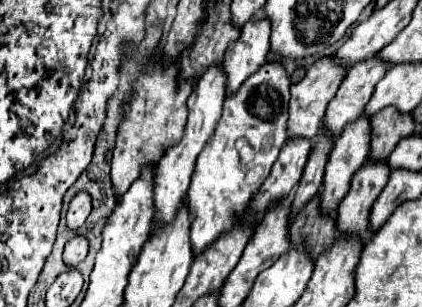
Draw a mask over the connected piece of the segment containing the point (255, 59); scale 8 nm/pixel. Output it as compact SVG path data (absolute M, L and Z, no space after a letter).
M267 19L249 21L243 25L239 41L231 43L231 49L225 53L223 71L227 75L227 93L233 95L239 91L243 81L251 77L263 63L269 53L271 29Z

